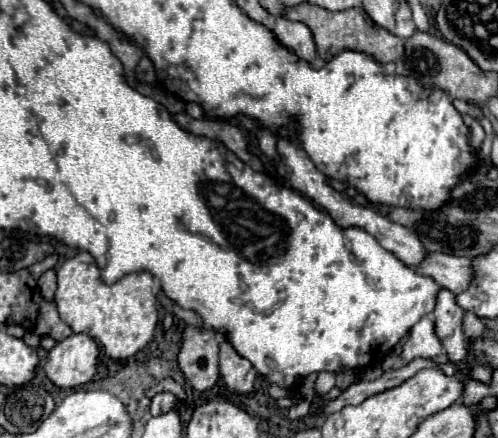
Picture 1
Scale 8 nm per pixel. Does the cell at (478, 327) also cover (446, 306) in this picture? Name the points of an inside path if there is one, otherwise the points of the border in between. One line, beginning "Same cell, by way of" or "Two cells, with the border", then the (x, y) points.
Two cells, with the border (465, 311), (464, 317), (462, 318), (462, 330), (464, 331), (464, 336), (467, 336), (471, 341)

